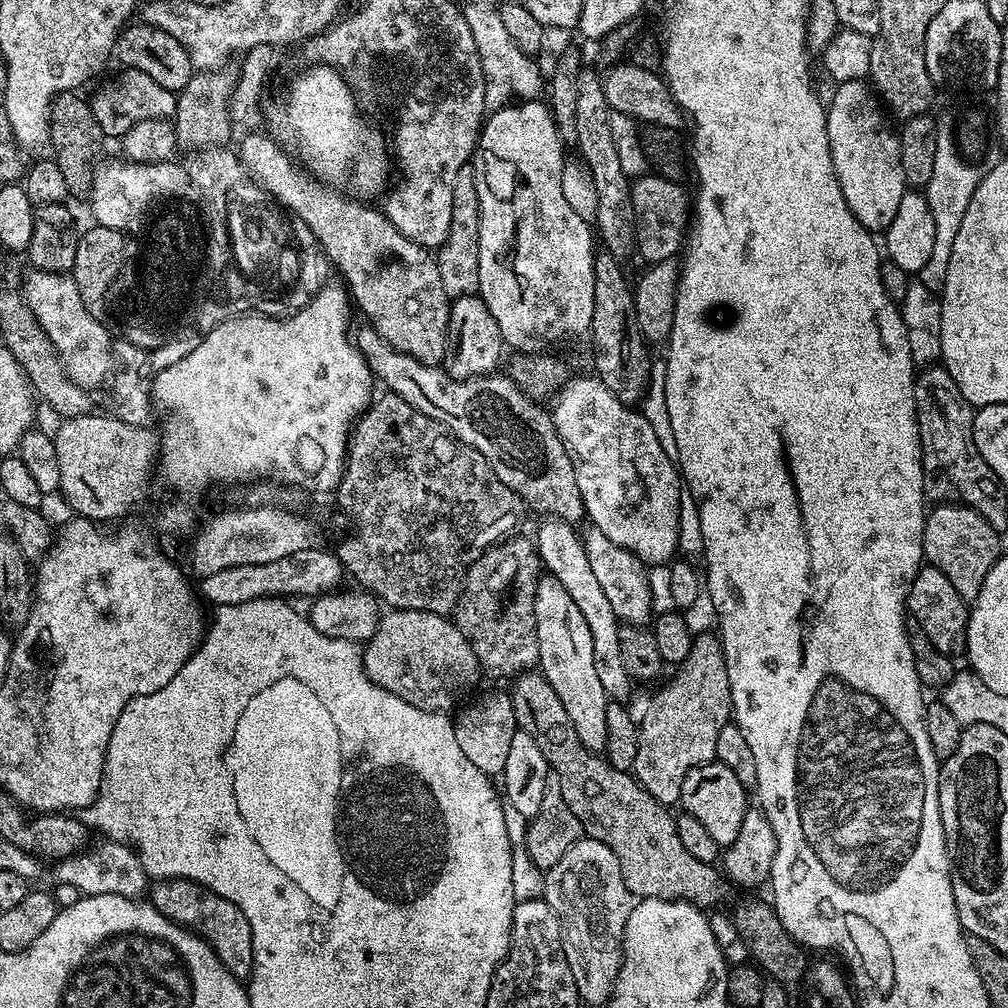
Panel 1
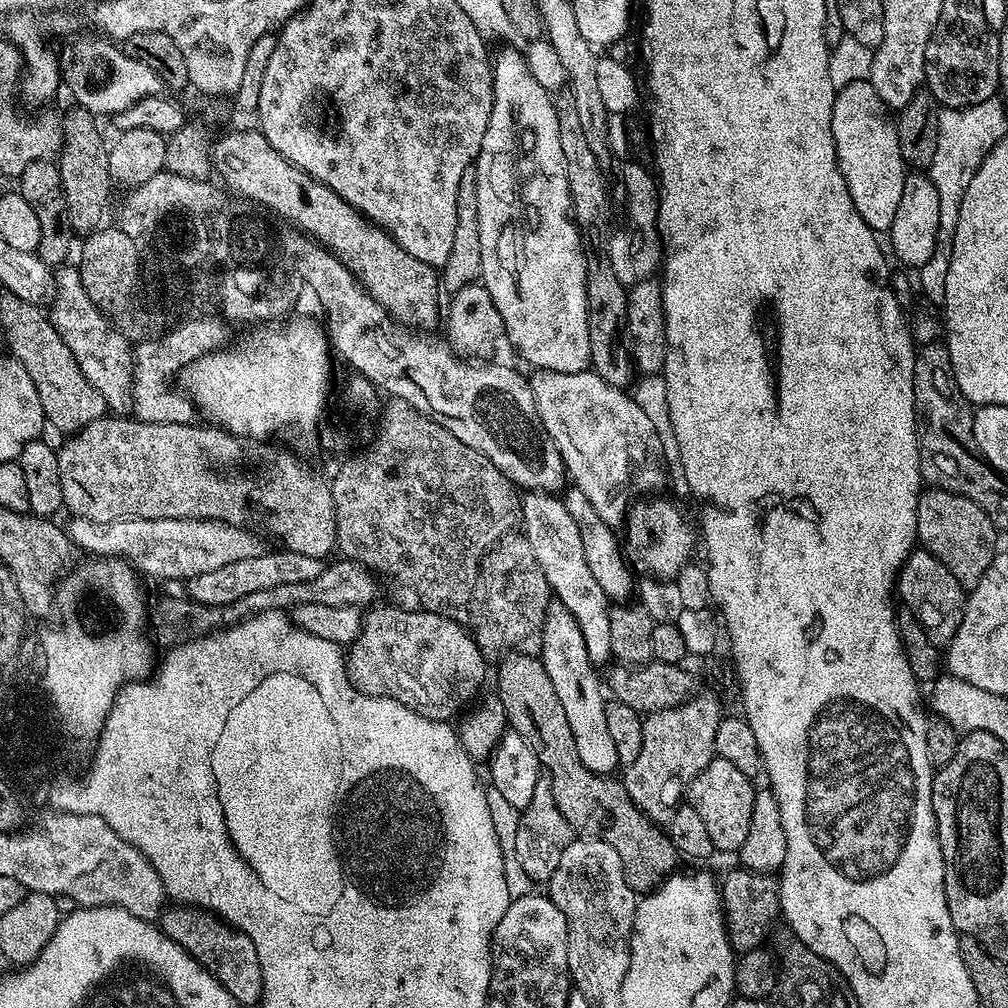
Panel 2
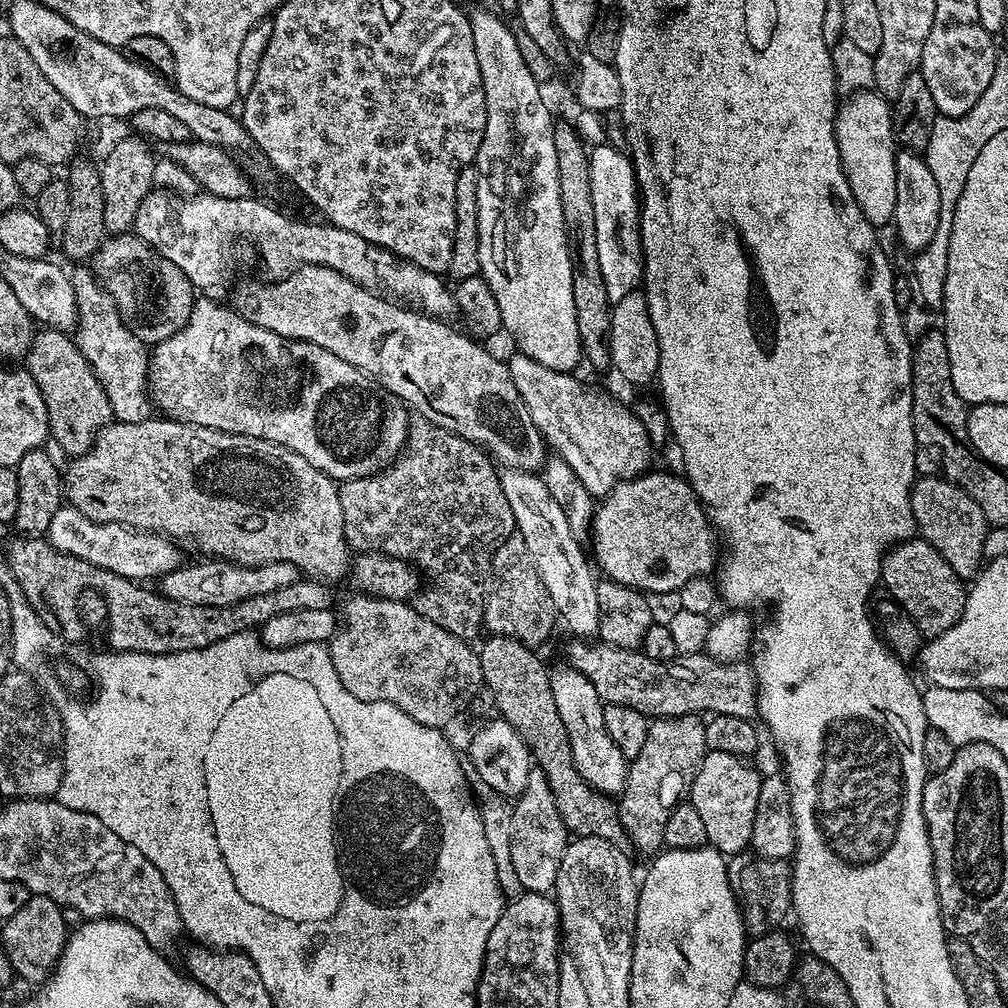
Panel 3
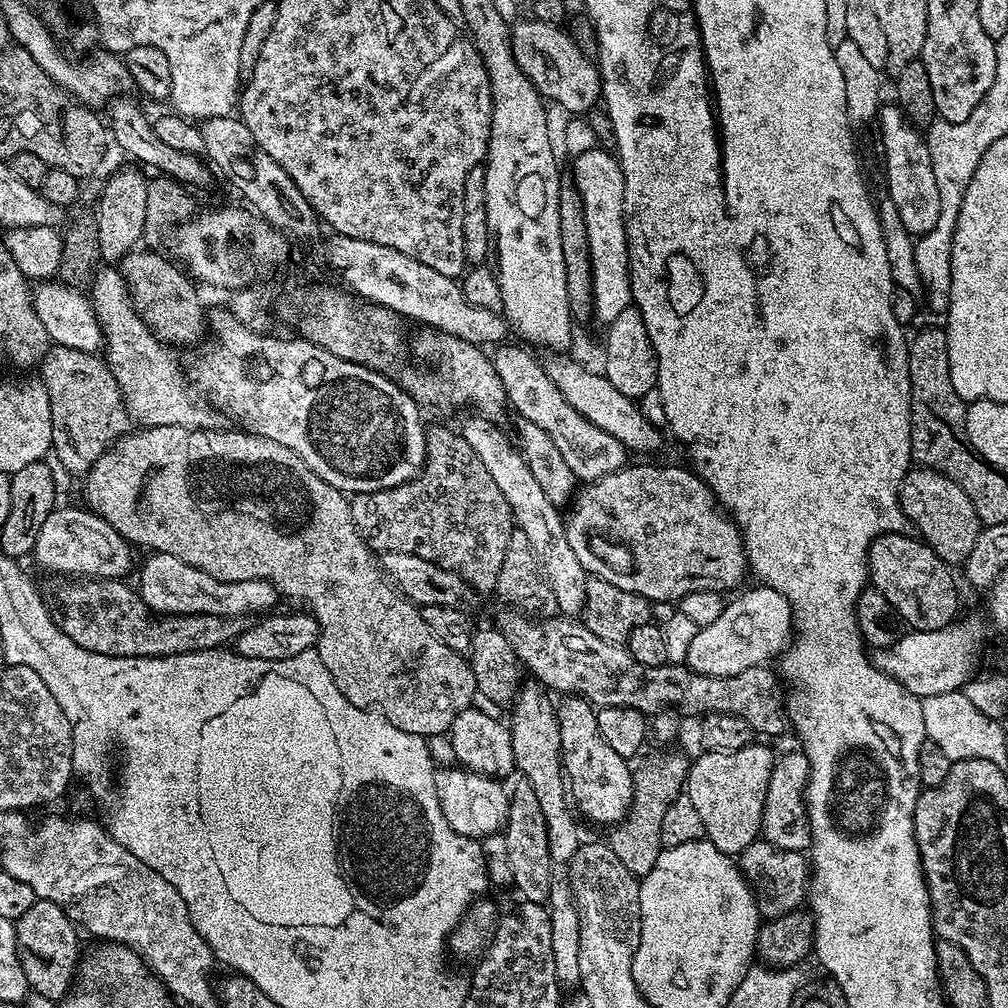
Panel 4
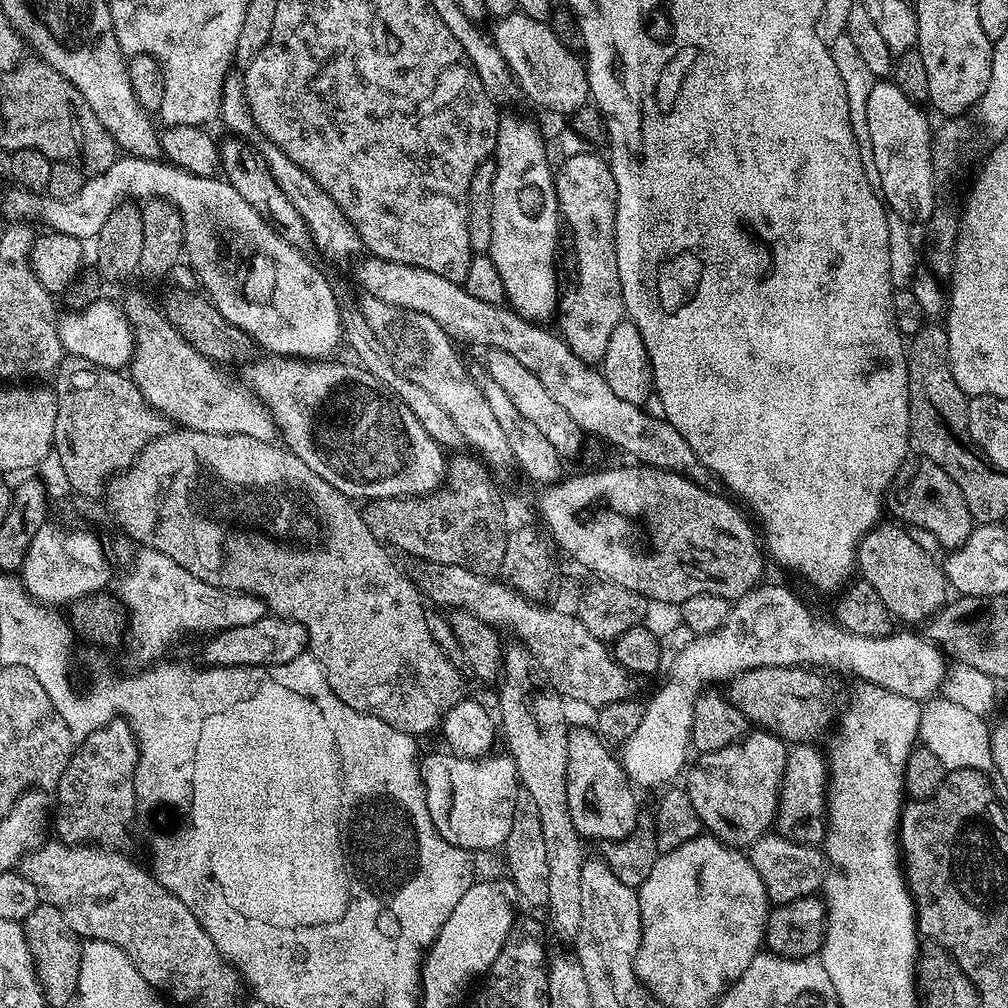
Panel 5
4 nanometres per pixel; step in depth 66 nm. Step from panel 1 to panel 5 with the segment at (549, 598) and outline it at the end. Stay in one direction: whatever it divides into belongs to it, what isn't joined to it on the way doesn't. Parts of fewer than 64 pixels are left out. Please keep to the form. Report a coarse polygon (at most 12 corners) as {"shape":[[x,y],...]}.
{"shape":[[591,728],[568,734],[566,795],[585,841],[637,831],[636,793]]}

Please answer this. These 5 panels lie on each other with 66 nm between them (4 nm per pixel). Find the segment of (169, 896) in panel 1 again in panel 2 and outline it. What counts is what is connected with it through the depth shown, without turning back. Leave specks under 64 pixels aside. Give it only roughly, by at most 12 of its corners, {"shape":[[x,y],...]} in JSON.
{"shape":[[191,906],[159,927],[242,1006],[264,995],[254,942]]}

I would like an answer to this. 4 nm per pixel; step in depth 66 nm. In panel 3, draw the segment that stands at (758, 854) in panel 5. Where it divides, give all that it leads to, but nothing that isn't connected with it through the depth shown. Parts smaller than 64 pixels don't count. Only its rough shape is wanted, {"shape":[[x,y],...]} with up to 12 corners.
{"shape":[[727,857],[749,937],[792,912],[788,860]]}

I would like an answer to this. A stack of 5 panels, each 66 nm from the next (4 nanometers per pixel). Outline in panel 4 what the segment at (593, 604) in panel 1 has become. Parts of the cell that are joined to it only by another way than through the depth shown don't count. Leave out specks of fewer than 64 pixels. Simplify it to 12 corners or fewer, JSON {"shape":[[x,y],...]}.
{"shape":[[487,416],[462,427],[526,534],[556,608],[583,613],[586,575],[561,509]]}

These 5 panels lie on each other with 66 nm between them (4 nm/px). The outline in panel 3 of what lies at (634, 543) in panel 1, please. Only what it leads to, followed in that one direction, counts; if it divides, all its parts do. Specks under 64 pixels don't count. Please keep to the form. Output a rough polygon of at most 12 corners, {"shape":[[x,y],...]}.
{"shape":[[506,360],[545,445],[594,498],[653,467],[628,408]]}

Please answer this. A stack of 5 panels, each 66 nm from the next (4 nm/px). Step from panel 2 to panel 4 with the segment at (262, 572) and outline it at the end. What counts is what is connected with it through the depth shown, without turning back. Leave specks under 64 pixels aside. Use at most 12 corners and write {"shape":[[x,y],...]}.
{"shape":[[152,552],[138,594],[153,614],[269,611],[268,580],[222,582]]}

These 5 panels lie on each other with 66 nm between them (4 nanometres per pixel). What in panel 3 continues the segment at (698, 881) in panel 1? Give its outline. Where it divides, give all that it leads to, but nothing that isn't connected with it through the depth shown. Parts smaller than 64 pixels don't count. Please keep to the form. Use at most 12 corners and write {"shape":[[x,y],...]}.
{"shape":[[520,640],[478,648],[497,713],[543,770],[565,828],[613,842],[617,805],[574,766],[550,668]]}

